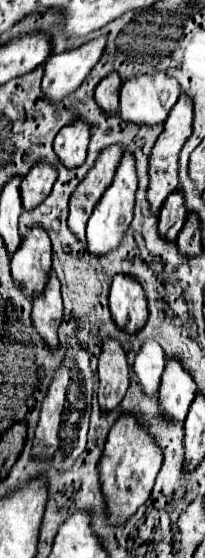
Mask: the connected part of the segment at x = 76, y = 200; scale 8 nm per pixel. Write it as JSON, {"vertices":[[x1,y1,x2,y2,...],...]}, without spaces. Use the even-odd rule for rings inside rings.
{"vertices":[[121,146,105,148,99,154,95,166,89,170,89,174,83,178,83,182,77,186,77,190,71,196,69,230,77,236,79,242,85,242,85,226,89,222,89,216,93,214,93,208,97,206,105,190,111,186,121,158,123,158]]}

